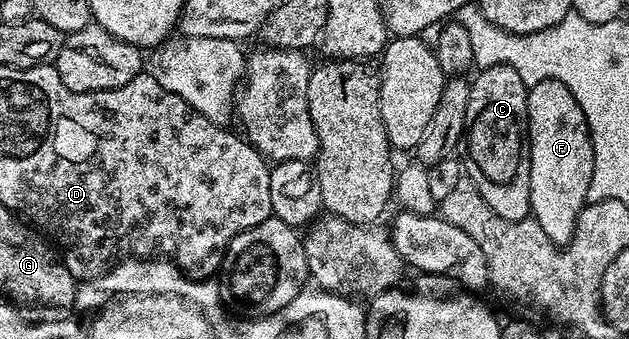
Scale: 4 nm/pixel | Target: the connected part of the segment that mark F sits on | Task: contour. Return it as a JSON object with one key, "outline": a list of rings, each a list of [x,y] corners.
{"outline":[[[555,79],[538,81],[528,88],[528,143],[530,145],[530,212],[531,218],[542,225],[542,231],[557,245],[569,243],[576,228],[576,218],[588,203],[590,177],[594,173],[594,145],[592,134],[586,125],[582,105],[574,99],[574,93]]]}

